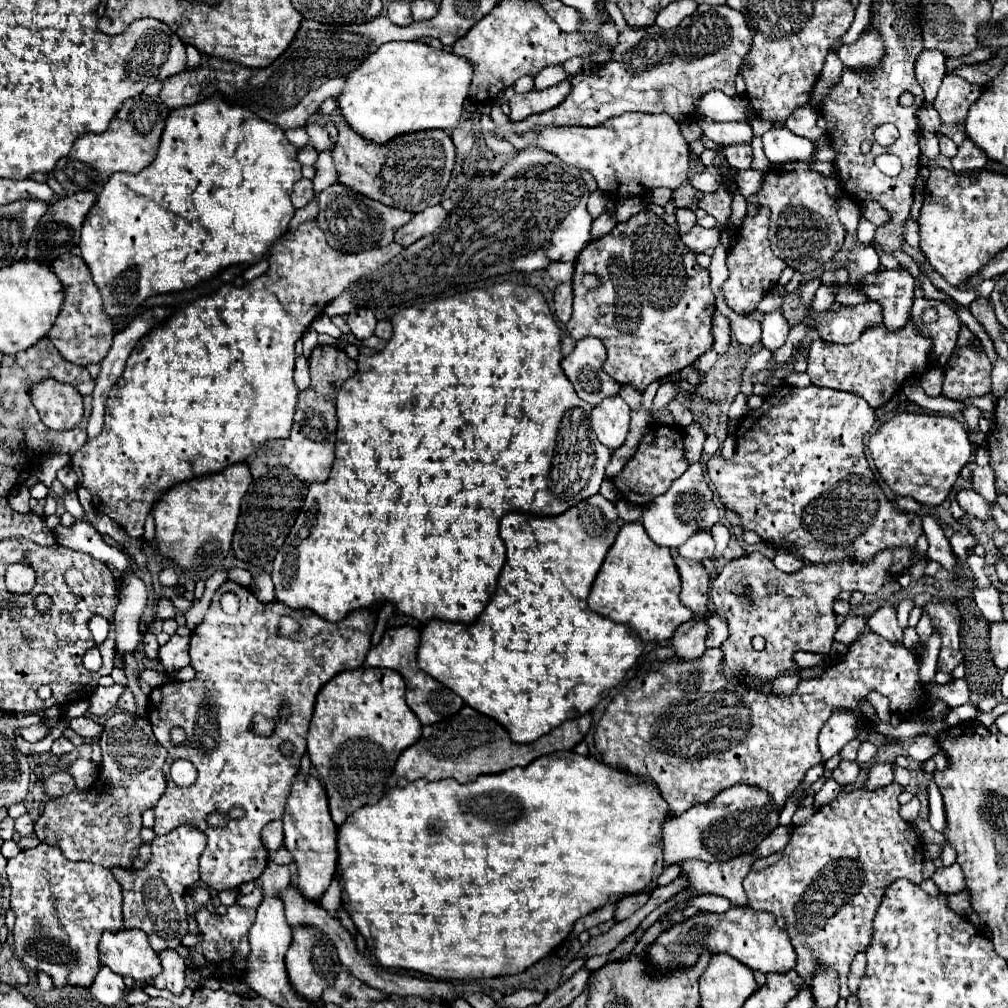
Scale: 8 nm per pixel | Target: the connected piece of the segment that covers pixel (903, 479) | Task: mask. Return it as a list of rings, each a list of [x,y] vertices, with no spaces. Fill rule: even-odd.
[[[899,412],[885,422],[871,438],[869,452],[881,478],[895,496],[907,496],[923,506],[939,506],[959,478],[961,468],[971,462],[971,442],[963,428],[953,418],[935,414]]]

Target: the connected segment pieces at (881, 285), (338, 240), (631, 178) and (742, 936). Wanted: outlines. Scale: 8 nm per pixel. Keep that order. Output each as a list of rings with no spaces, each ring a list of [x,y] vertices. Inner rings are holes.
[[[903,264],[895,270],[879,270],[863,276],[861,290],[867,300],[879,302],[889,330],[899,330],[907,324],[907,312],[913,304],[913,282],[915,278]]]
[[[335,182],[327,190],[321,192],[319,196],[319,216],[317,224],[325,232],[327,242],[331,248],[341,250],[341,252],[363,252],[363,250],[373,250],[373,248],[383,248],[393,242],[395,230],[401,228],[411,220],[411,212],[399,210],[385,206],[381,202],[369,200],[367,196],[359,196],[347,186]]]
[[[627,112],[593,128],[547,126],[531,130],[523,136],[515,134],[511,130],[511,124],[505,124],[497,130],[517,150],[523,150],[527,146],[539,146],[559,156],[563,162],[587,170],[595,178],[597,186],[615,198],[643,196],[645,192],[661,186],[677,190],[687,176],[689,146],[681,136],[679,124],[667,114]]]
[[[749,906],[731,908],[725,914],[701,912],[693,918],[687,918],[675,928],[665,930],[663,936],[659,934],[659,938],[651,944],[647,952],[647,956],[651,956],[647,960],[653,968],[659,968],[659,970],[687,968],[695,964],[695,960],[699,958],[699,952],[703,950],[711,954],[725,952],[737,958],[739,962],[743,962],[745,966],[749,966],[751,970],[759,970],[763,974],[769,974],[769,972],[785,974],[793,970],[797,964],[797,956],[795,956],[795,950],[791,948],[791,940],[787,932],[775,924],[775,916],[769,912],[757,912]]]

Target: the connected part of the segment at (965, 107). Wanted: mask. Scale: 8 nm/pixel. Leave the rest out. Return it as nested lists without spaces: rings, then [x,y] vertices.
[[[947,74],[939,86],[939,94],[933,102],[935,110],[943,120],[943,128],[939,134],[951,138],[957,146],[967,138],[965,134],[965,118],[971,104],[981,96],[983,88],[969,84],[957,74]]]

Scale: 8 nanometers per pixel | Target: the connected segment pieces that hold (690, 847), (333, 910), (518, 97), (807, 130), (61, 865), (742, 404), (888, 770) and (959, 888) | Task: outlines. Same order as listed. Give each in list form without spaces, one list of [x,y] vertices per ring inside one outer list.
[[[737,784],[719,792],[711,802],[697,804],[679,816],[671,816],[663,826],[663,856],[665,864],[683,862],[689,858],[705,862],[725,862],[745,852],[753,852],[755,846],[765,840],[779,826],[779,812],[767,792],[755,786]]]
[[[335,872],[331,886],[329,886],[327,892],[321,896],[321,906],[323,906],[331,916],[337,914],[337,908],[341,906],[341,884],[339,884],[339,872]]]
[[[565,80],[557,86],[551,86],[541,92],[531,90],[525,94],[515,94],[509,100],[509,106],[511,106],[509,118],[513,122],[519,122],[531,114],[539,114],[539,112],[545,112],[547,108],[555,108],[555,104],[561,104],[567,98],[567,92],[571,92],[570,80]]]
[[[807,104],[807,106],[797,108],[785,120],[785,128],[791,130],[793,134],[797,134],[797,136],[803,136],[803,138],[809,138],[809,140],[817,142],[823,132],[815,126],[815,120],[817,120],[817,112],[811,108],[811,104]]]
[[[39,844],[37,848],[31,850],[23,850],[19,852],[15,858],[11,858],[7,862],[7,878],[11,884],[11,910],[17,916],[15,928],[13,928],[13,946],[15,946],[15,954],[21,958],[21,962],[33,970],[33,972],[47,972],[53,978],[55,988],[65,988],[65,986],[83,986],[89,988],[95,980],[95,972],[99,970],[99,954],[97,954],[97,944],[99,938],[105,930],[111,932],[119,932],[119,928],[123,928],[123,916],[121,916],[121,884],[117,880],[113,880],[113,872],[99,866],[99,864],[89,864],[89,862],[69,862],[63,852],[57,846],[49,846],[49,844]]]
[[[739,392],[730,406],[728,417],[730,419],[740,419],[747,414],[747,409],[747,398],[742,392]]]
[[[873,764],[869,768],[869,780],[867,780],[867,790],[883,788],[893,782],[893,764]]]
[[[959,864],[953,866],[941,866],[937,868],[937,872],[933,874],[933,882],[937,884],[937,888],[943,894],[955,894],[955,892],[963,892],[965,888],[965,880],[963,880],[963,872],[959,868]]]

